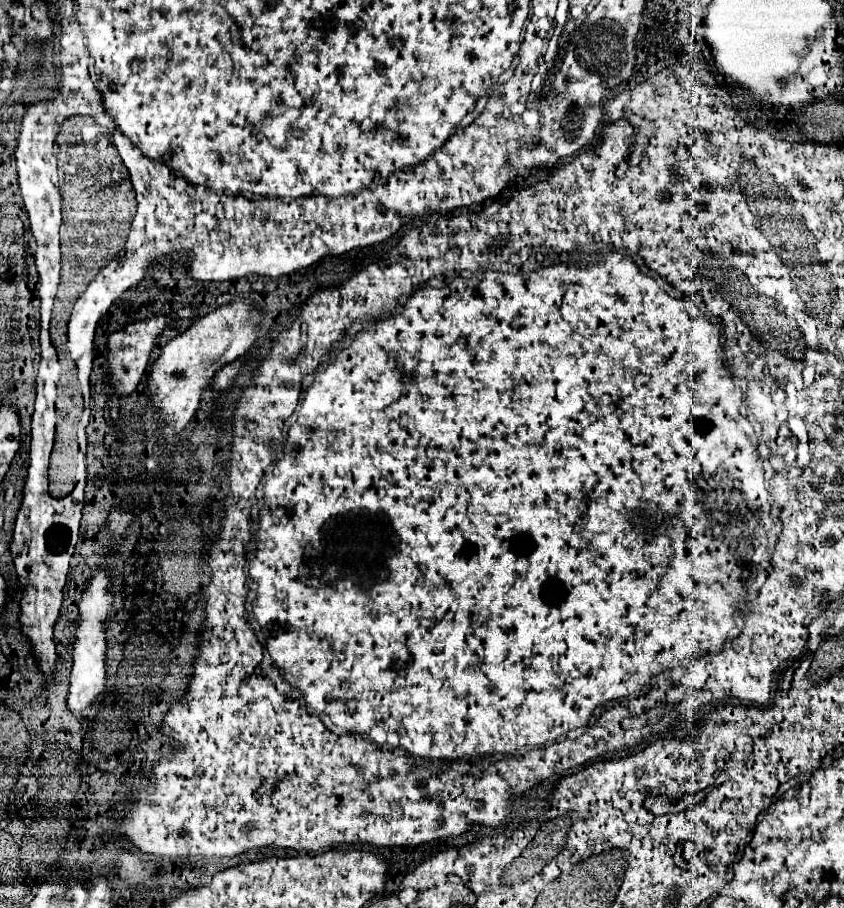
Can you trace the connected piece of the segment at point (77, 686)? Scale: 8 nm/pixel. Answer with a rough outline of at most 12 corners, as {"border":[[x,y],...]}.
{"border":[[109,575],[85,585],[67,705],[89,707],[105,689]]}

